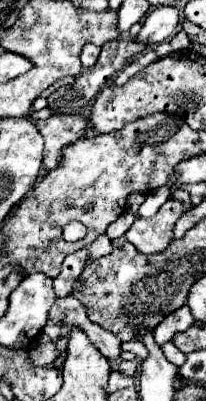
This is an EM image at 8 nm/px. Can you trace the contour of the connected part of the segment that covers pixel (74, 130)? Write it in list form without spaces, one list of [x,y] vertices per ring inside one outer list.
[[[53,115],[45,121],[35,123],[39,133],[45,139],[45,157],[43,157],[43,175],[51,169],[57,169],[61,163],[61,149],[85,137],[89,129],[89,119],[85,115]]]

